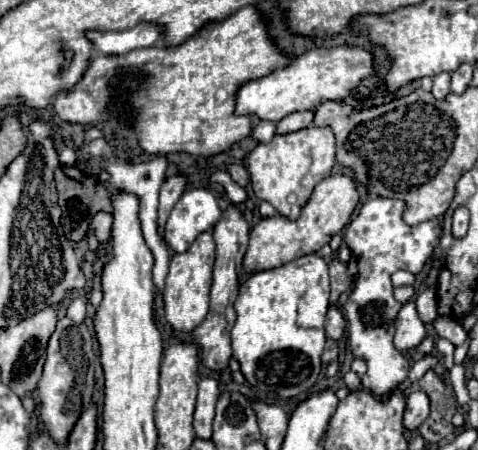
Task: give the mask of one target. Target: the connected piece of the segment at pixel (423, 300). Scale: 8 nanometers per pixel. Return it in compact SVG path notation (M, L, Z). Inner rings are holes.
M426 288L424 292L420 292L420 296L416 298L416 306L418 306L418 314L424 322L436 320L436 316L438 316L436 288Z

